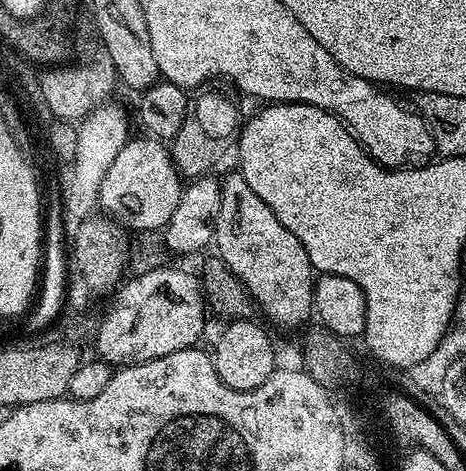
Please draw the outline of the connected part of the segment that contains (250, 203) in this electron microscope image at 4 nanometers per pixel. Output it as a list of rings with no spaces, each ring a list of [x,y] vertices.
[[[234,171],[220,182],[222,198],[212,242],[213,248],[218,248],[215,249],[217,256],[241,279],[253,304],[266,312],[268,320],[278,325],[305,326],[305,321],[312,317],[316,280],[308,251],[304,251],[300,239],[276,219],[268,203],[248,187],[241,172]]]

